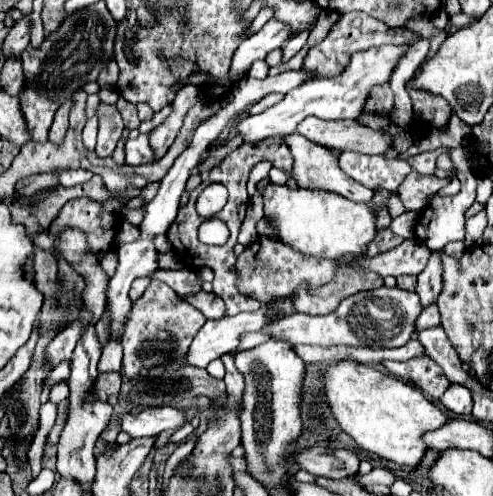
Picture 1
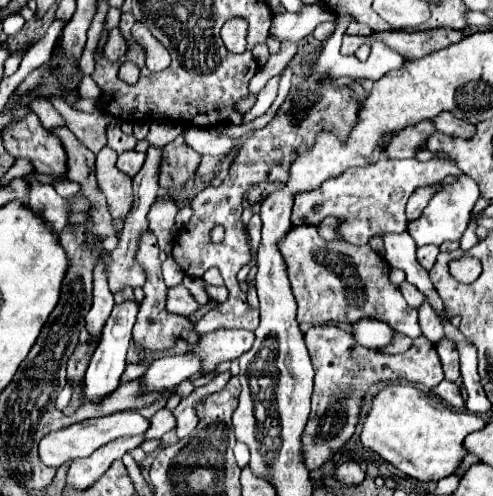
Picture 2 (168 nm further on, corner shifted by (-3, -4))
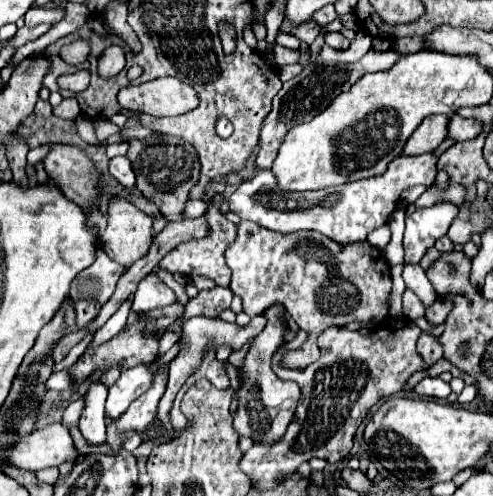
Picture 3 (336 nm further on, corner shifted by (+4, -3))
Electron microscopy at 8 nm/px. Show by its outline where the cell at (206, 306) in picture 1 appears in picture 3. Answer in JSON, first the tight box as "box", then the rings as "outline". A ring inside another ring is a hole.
{"box":[133,273,177,313],"outline":[[[149,273],[137,285],[137,291],[133,295],[133,311],[145,313],[151,309],[167,307],[169,303],[175,301],[177,301],[175,293],[157,277],[157,273]]]}

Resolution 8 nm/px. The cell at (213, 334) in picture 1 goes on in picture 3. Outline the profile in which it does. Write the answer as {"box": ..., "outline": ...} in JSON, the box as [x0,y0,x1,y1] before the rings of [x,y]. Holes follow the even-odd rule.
{"box":[105,367,153,421],"outline":[[[133,367],[129,371],[121,371],[121,377],[115,381],[113,387],[109,387],[105,417],[115,421],[121,413],[127,411],[131,401],[135,401],[149,389],[151,381],[153,373],[149,371],[149,367]]]}

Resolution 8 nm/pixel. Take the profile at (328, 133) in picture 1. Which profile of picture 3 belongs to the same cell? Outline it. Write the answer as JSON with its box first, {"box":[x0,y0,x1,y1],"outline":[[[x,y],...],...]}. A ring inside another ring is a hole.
{"box":[405,115,449,155],"outline":[[[429,115],[409,137],[405,145],[405,155],[421,155],[435,151],[449,137],[449,115]]]}

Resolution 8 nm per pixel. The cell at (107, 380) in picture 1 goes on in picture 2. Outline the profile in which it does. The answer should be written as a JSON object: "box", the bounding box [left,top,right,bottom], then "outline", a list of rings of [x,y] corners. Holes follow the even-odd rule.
{"box":[122,364,146,382],"outline":[[[136,364],[136,366],[126,366],[124,374],[122,374],[122,382],[130,382],[140,378],[146,372],[146,364]]]}

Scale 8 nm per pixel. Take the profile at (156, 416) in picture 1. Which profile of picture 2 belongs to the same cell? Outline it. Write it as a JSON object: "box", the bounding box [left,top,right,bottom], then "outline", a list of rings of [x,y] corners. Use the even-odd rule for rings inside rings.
{"box":[40,412,150,468],"outline":[[[116,412],[110,416],[102,416],[102,418],[92,418],[92,420],[84,420],[78,424],[72,424],[68,428],[62,428],[58,432],[52,432],[48,436],[44,436],[44,440],[40,442],[40,458],[46,466],[58,468],[64,462],[70,462],[74,458],[84,458],[90,456],[96,448],[104,446],[110,440],[122,438],[122,436],[136,436],[136,434],[144,434],[150,428],[150,420],[142,418],[138,412]]]}

